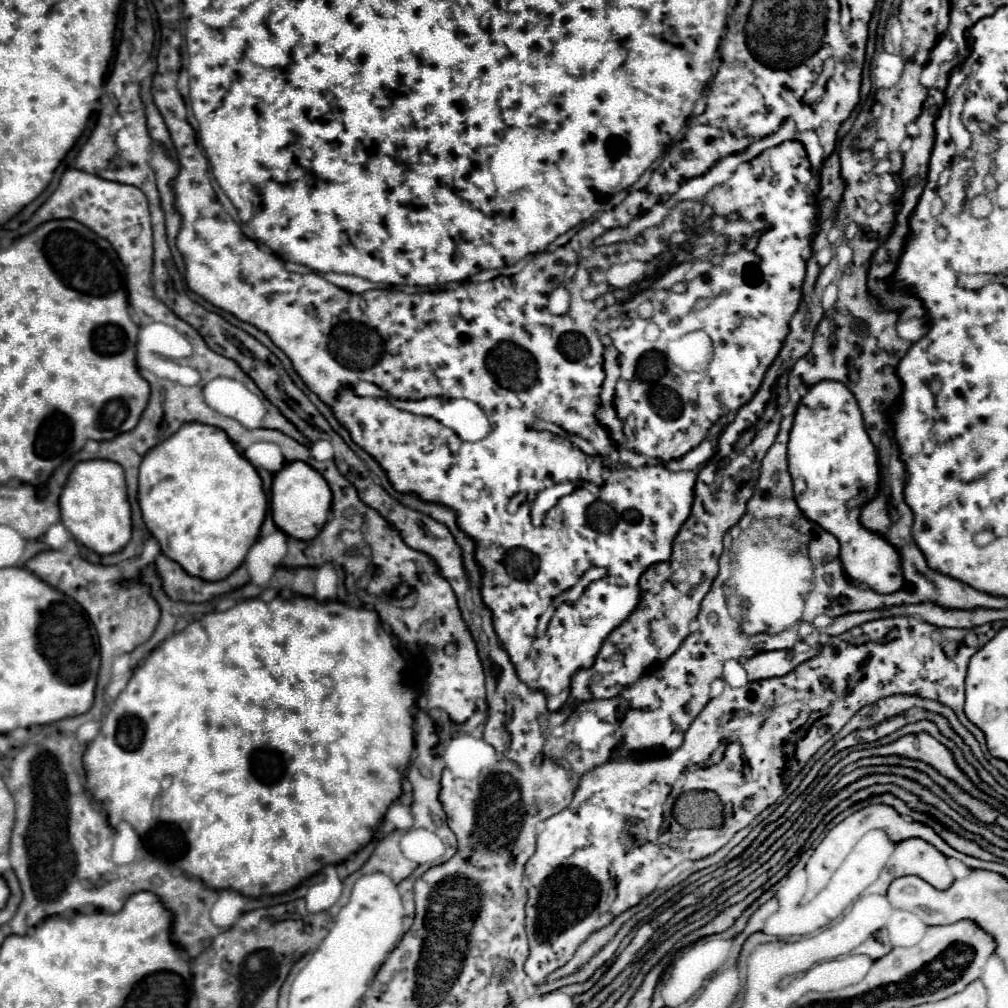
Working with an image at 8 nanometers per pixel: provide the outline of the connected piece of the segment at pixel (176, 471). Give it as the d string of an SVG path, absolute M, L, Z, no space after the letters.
M200 422L182 424L178 432L144 456L140 464L138 502L144 524L160 542L162 552L176 560L186 572L204 580L224 580L244 562L250 546L258 540L268 508L258 470L238 452L224 430Z

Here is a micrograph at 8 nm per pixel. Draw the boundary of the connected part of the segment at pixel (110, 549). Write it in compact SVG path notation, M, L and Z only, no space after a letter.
M112 460L78 462L62 488L59 498L62 524L74 540L98 554L116 554L132 536L132 510L126 494L124 470Z

